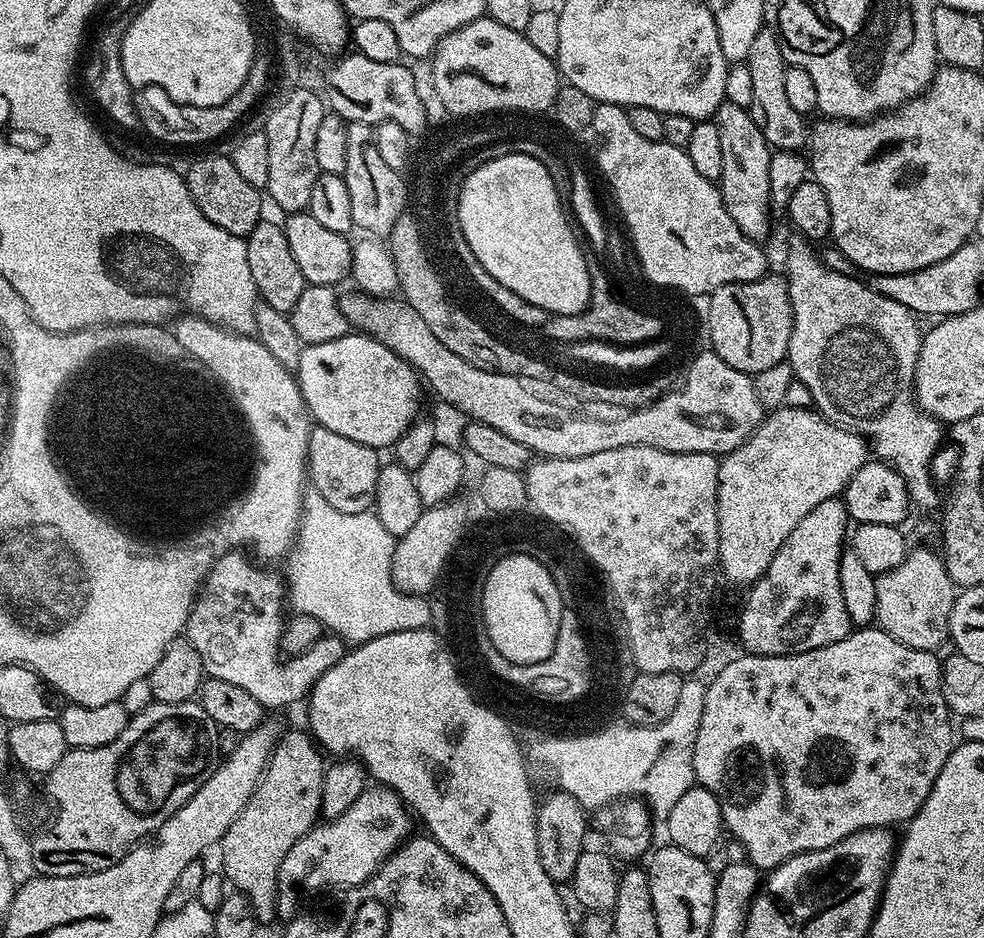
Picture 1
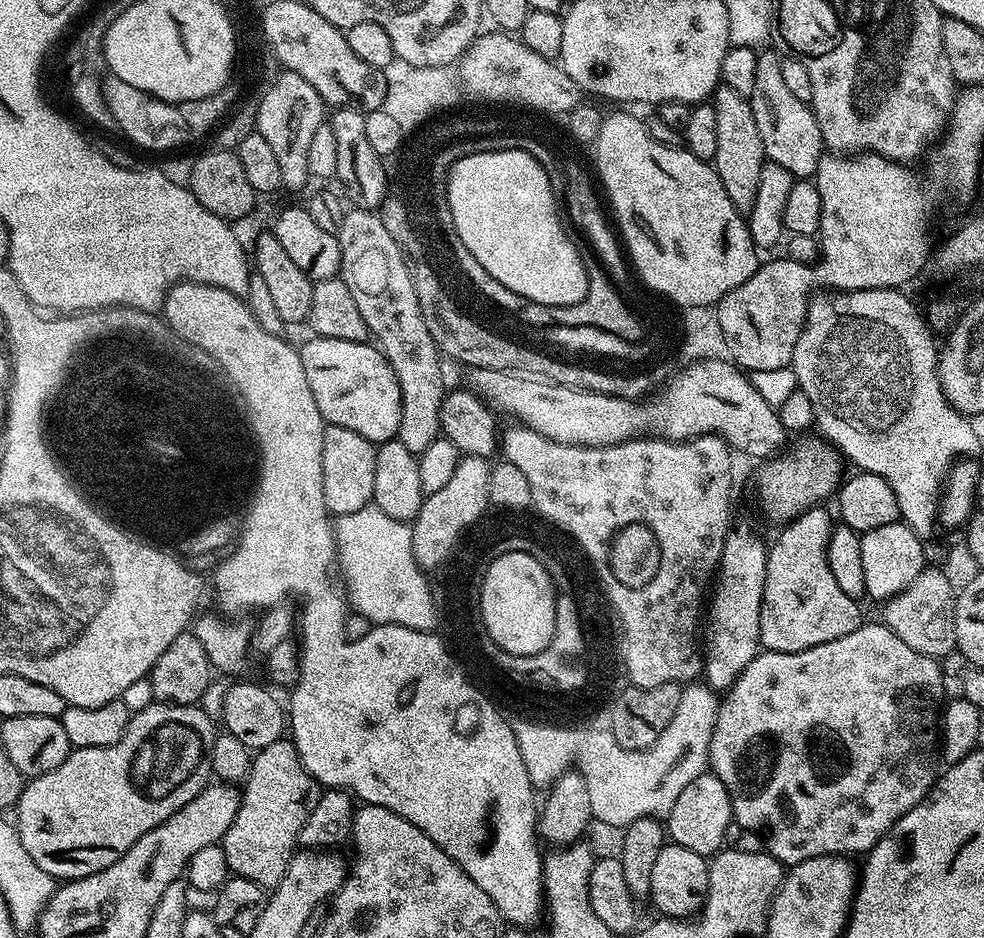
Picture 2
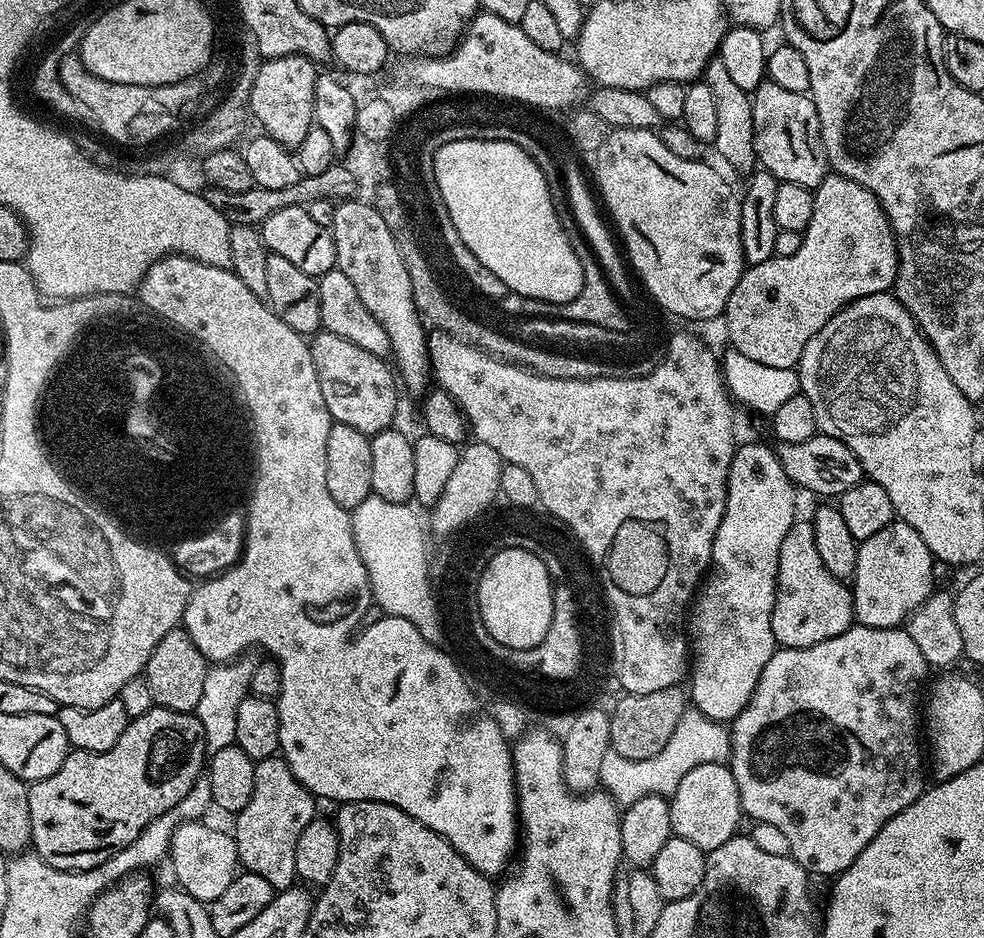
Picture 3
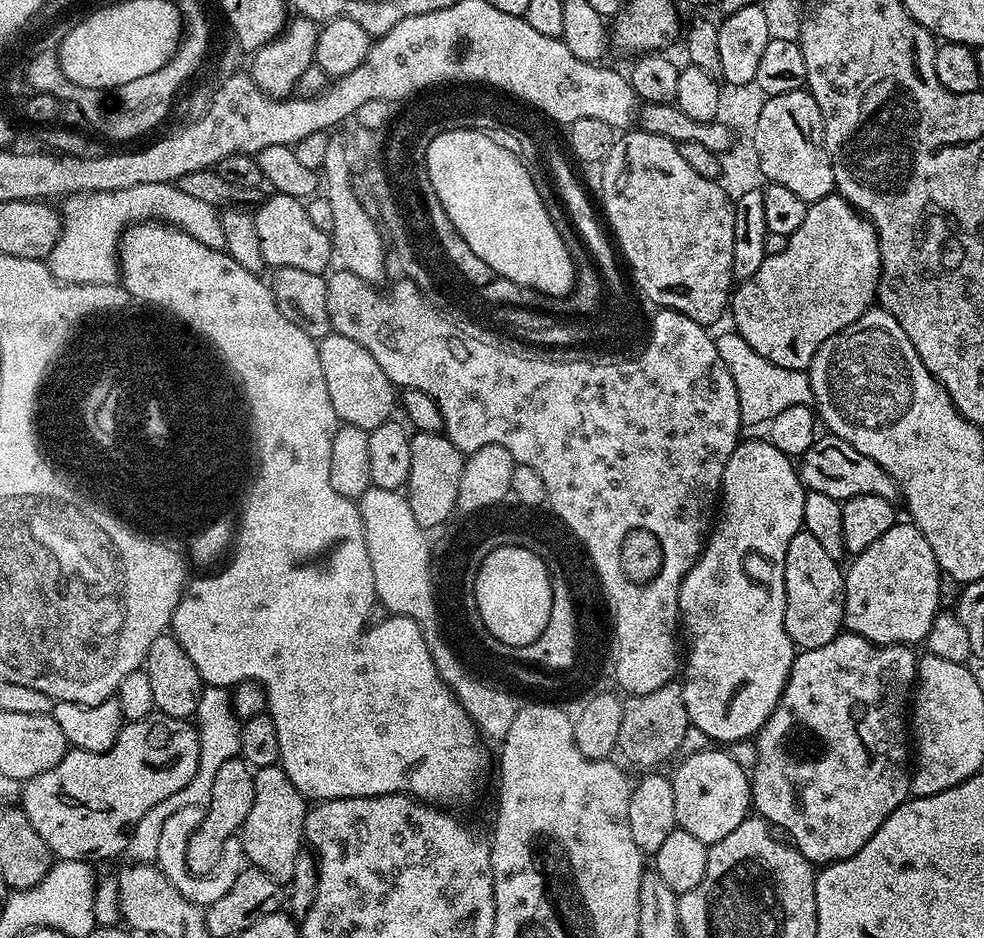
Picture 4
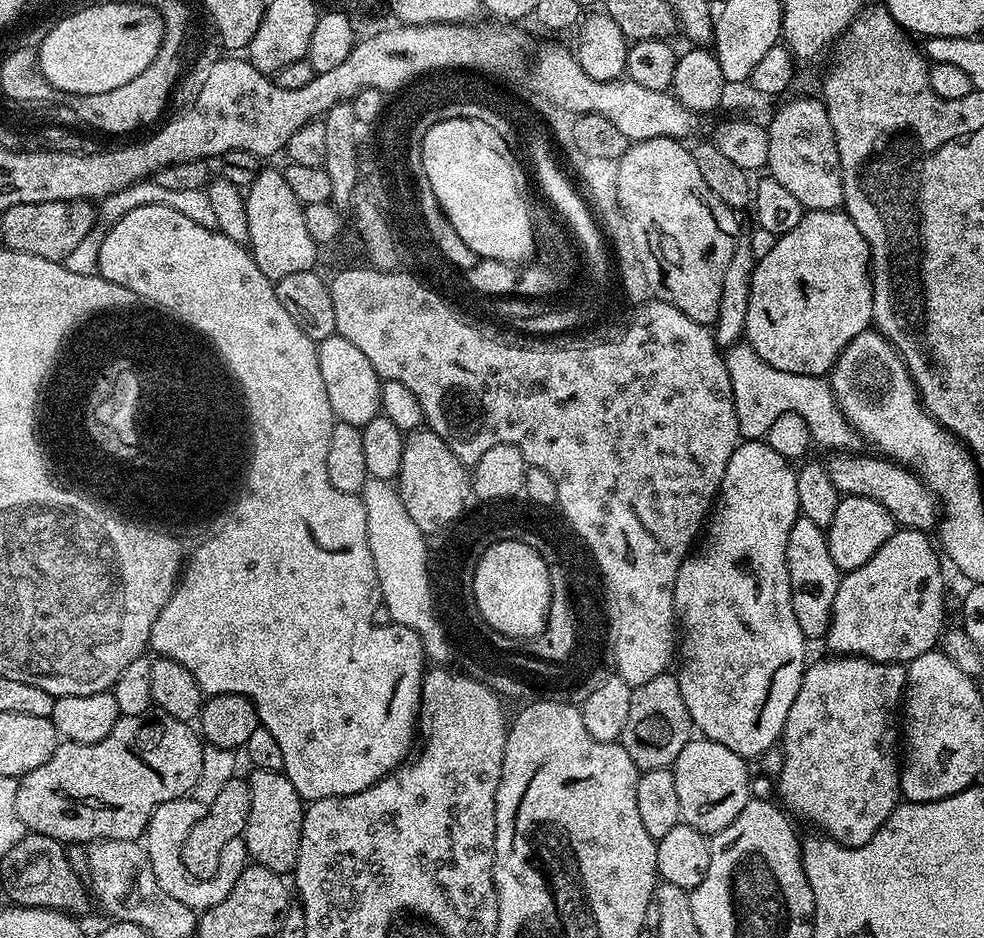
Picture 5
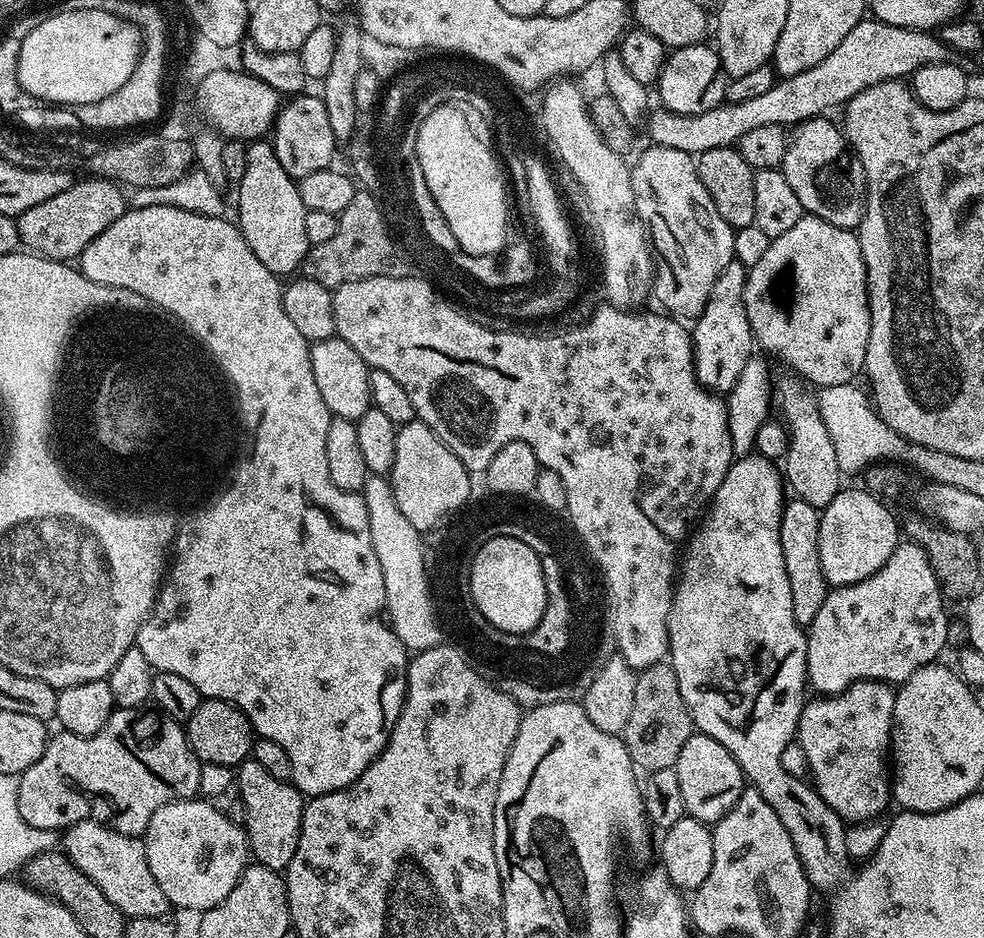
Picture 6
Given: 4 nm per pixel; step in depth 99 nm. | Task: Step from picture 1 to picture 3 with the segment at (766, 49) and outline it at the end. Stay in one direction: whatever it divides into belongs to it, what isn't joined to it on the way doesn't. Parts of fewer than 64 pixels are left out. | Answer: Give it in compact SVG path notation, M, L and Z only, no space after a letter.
M764 79L751 93L752 113L754 114L754 150L759 167L774 174L781 182L794 182L798 186L806 186L815 190L824 177L829 175L828 155L822 142L818 110L814 106L811 95L785 90L783 86L774 86L774 82Z

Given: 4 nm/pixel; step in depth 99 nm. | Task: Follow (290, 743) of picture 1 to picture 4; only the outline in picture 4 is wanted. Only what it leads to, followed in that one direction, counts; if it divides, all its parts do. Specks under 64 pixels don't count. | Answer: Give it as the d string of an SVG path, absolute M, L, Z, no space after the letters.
M271 764L254 772L254 804L238 835L244 847L244 859L249 865L274 878L280 885L291 885L294 878L294 862L302 850L306 798L290 782L284 769Z

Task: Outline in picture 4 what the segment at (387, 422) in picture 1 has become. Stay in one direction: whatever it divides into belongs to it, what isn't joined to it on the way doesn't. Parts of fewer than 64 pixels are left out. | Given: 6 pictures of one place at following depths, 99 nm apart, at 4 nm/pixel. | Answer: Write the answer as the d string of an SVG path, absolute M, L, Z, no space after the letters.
M333 331L318 341L316 349L318 362L322 362L322 374L326 378L326 390L330 390L330 402L334 402L337 421L358 426L370 433L393 419L398 408L398 392L390 378L386 378L382 366L374 362L370 350L362 350L358 342Z

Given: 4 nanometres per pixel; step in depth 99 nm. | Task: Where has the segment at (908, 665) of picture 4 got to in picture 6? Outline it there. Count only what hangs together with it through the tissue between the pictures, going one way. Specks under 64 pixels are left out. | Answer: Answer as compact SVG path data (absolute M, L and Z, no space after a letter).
M859 680L845 692L832 696L820 694L812 698L816 700L809 699L798 718L795 743L800 744L802 754L806 754L811 783L826 806L834 809L841 820L856 826L875 821L879 817L876 815L890 804L890 745L895 698L893 685L880 680Z

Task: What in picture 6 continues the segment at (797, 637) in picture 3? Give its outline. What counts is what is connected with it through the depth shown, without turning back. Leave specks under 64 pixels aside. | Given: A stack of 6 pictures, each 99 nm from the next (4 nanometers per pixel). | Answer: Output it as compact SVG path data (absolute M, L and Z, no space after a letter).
M792 498L785 503L780 523L782 538L782 562L786 562L786 574L790 578L790 598L794 602L794 618L807 626L814 622L822 602L826 602L830 585L822 574L822 562L818 562L818 530L821 509L810 506L810 502Z

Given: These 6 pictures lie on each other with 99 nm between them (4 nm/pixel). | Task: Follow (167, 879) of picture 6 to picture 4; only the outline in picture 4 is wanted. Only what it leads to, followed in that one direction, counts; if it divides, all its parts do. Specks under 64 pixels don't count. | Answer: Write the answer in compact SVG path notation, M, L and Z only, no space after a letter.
M198 806L183 807L182 810L175 811L162 823L162 834L158 839L158 852L155 863L161 872L164 873L169 882L178 889L183 896L190 902L201 906L207 906L218 902L218 898L222 898L222 894L226 894L226 890L230 890L230 886L234 882L234 878L238 878L240 869L245 867L244 847L240 841L239 835L232 835L222 846L221 858L218 864L214 866L208 876L194 876L187 870L186 864L186 846L190 841L190 836L194 834L194 830L203 821L205 809Z

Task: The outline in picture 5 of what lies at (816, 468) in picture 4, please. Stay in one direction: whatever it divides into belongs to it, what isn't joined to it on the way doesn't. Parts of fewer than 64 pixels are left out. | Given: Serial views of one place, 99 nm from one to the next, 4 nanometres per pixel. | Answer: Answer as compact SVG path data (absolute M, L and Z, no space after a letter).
M840 450L833 455L836 457L832 461L827 461L828 473L841 497L874 498L874 502L886 506L886 510L896 519L900 528L931 533L937 527L942 516L942 505L912 469L880 454L855 456L856 454L852 450Z

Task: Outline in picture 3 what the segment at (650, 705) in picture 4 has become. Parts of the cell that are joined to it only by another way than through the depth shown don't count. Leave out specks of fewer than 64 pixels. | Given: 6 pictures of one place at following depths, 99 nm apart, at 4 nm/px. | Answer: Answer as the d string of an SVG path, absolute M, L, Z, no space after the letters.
M680 686L654 690L650 694L633 693L630 700L620 704L617 709L611 709L611 751L631 760L654 758L654 754L658 754L658 750L662 750L666 742L670 742L670 734L674 734L674 726L678 726L678 718L682 718L685 707L686 692Z

